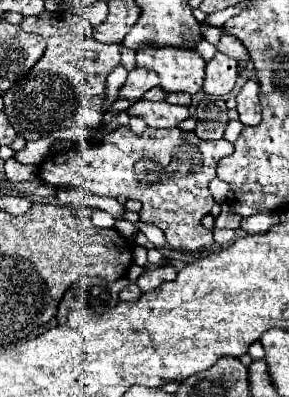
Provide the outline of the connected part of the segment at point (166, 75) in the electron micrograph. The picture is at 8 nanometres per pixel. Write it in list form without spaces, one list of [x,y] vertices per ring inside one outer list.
[[[174,46],[144,48],[136,54],[138,66],[150,68],[160,76],[160,88],[166,92],[196,94],[204,84],[204,60],[196,50]]]

